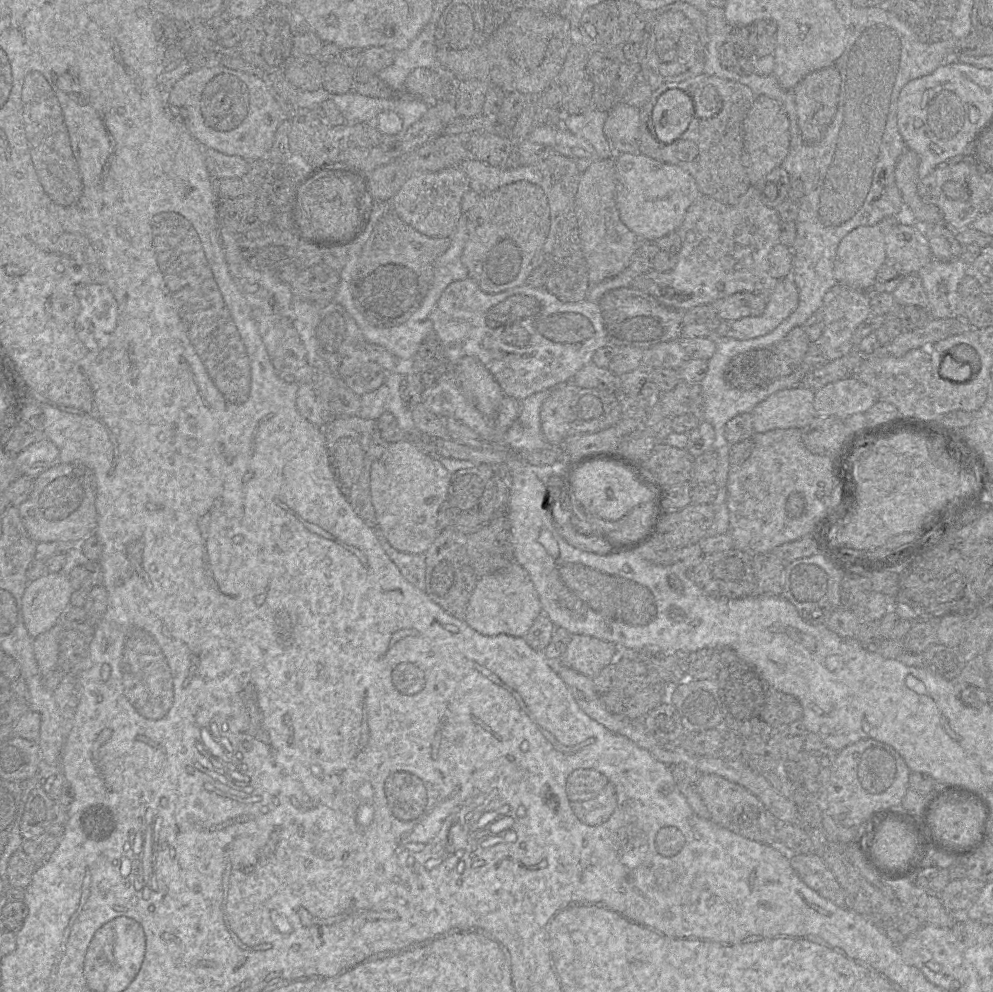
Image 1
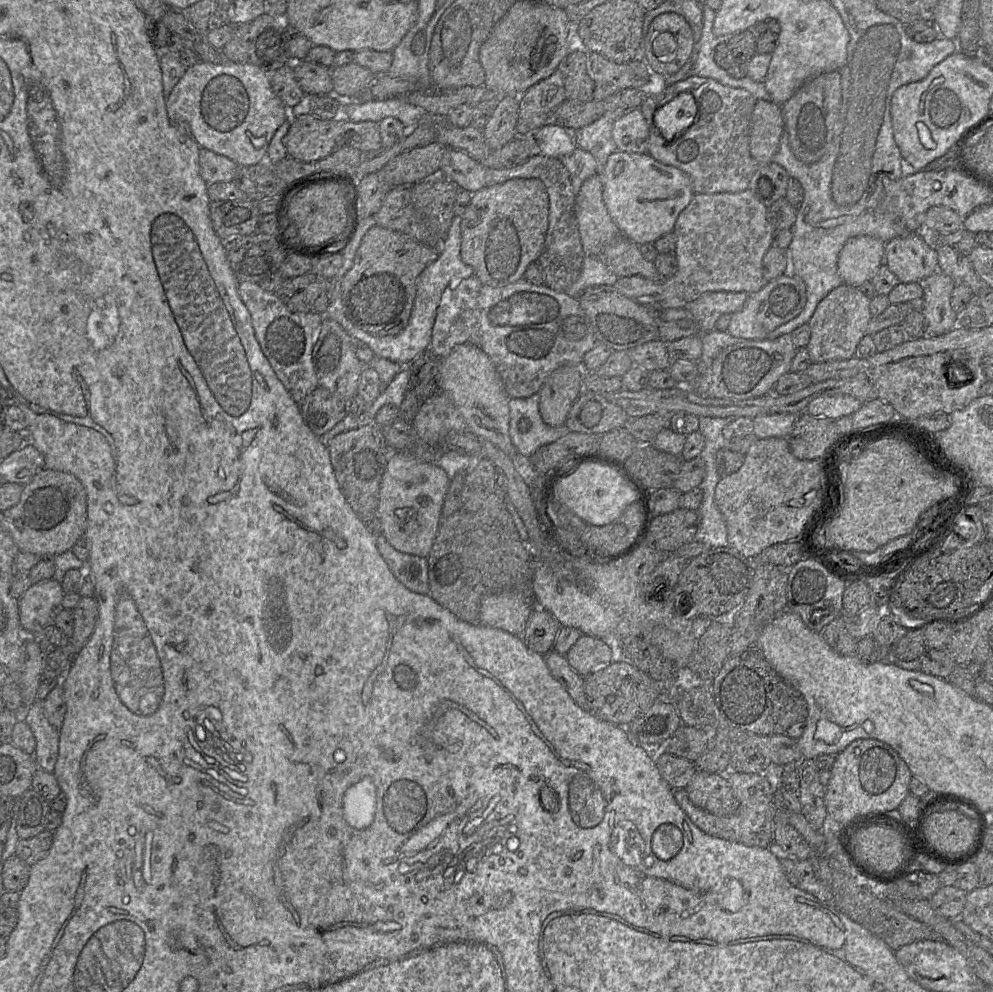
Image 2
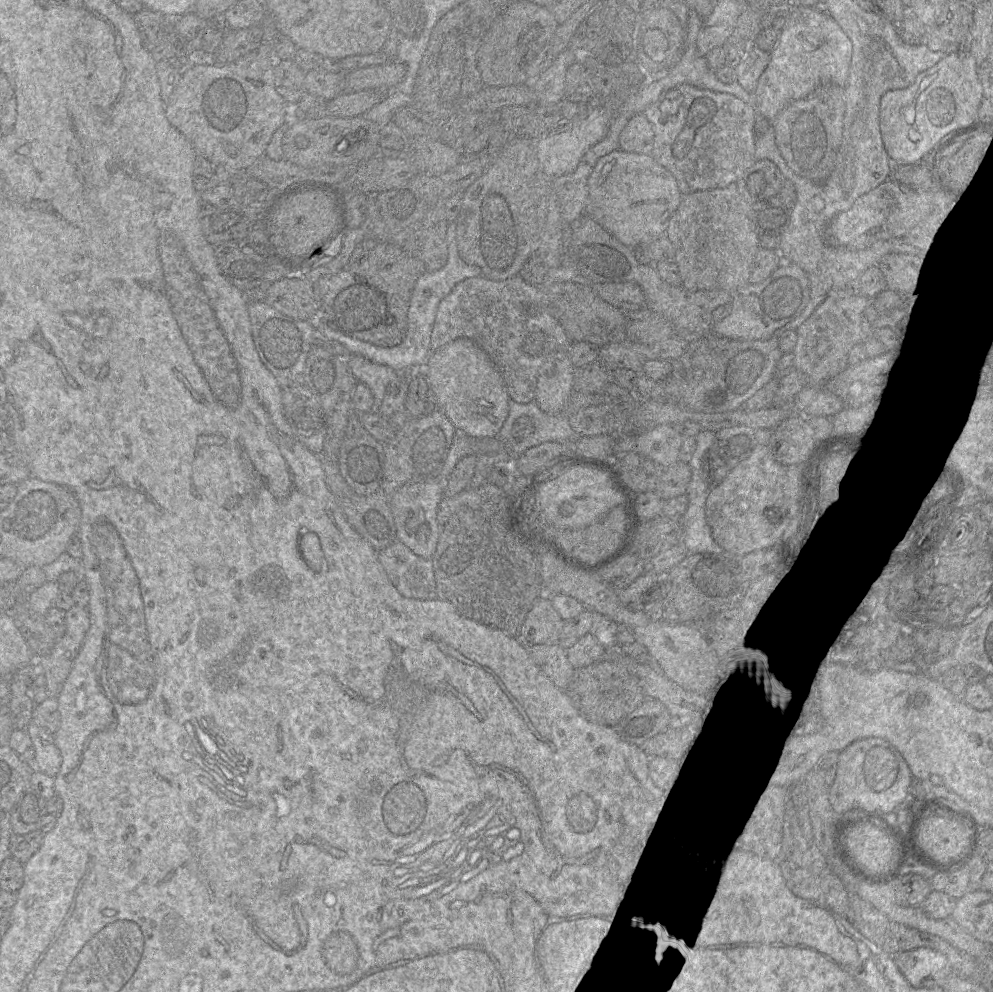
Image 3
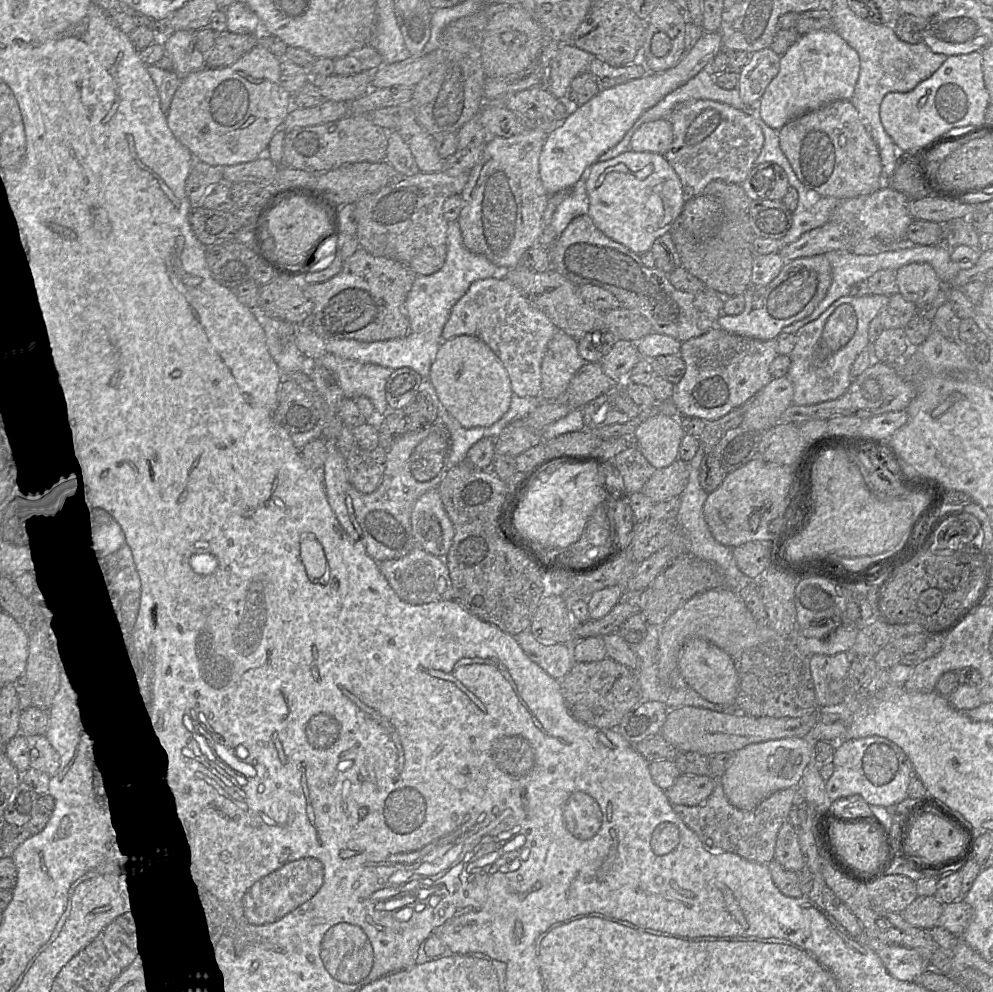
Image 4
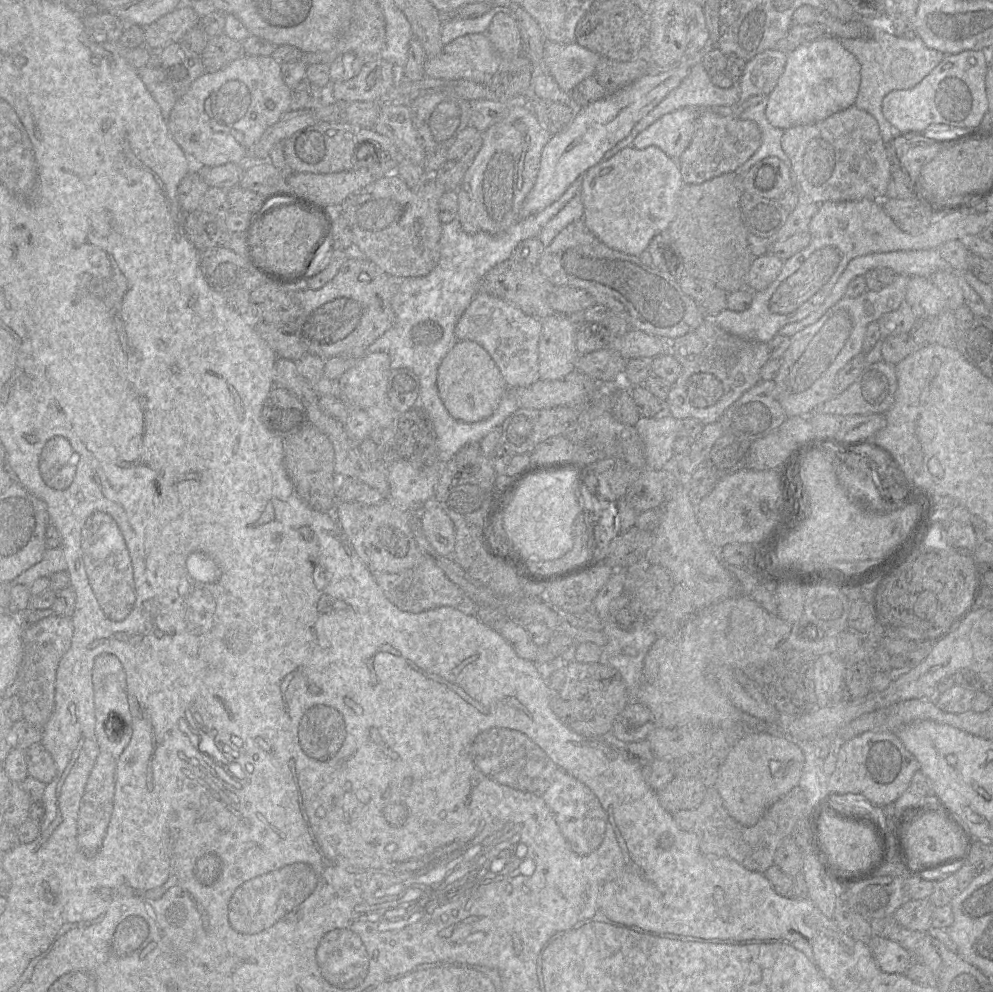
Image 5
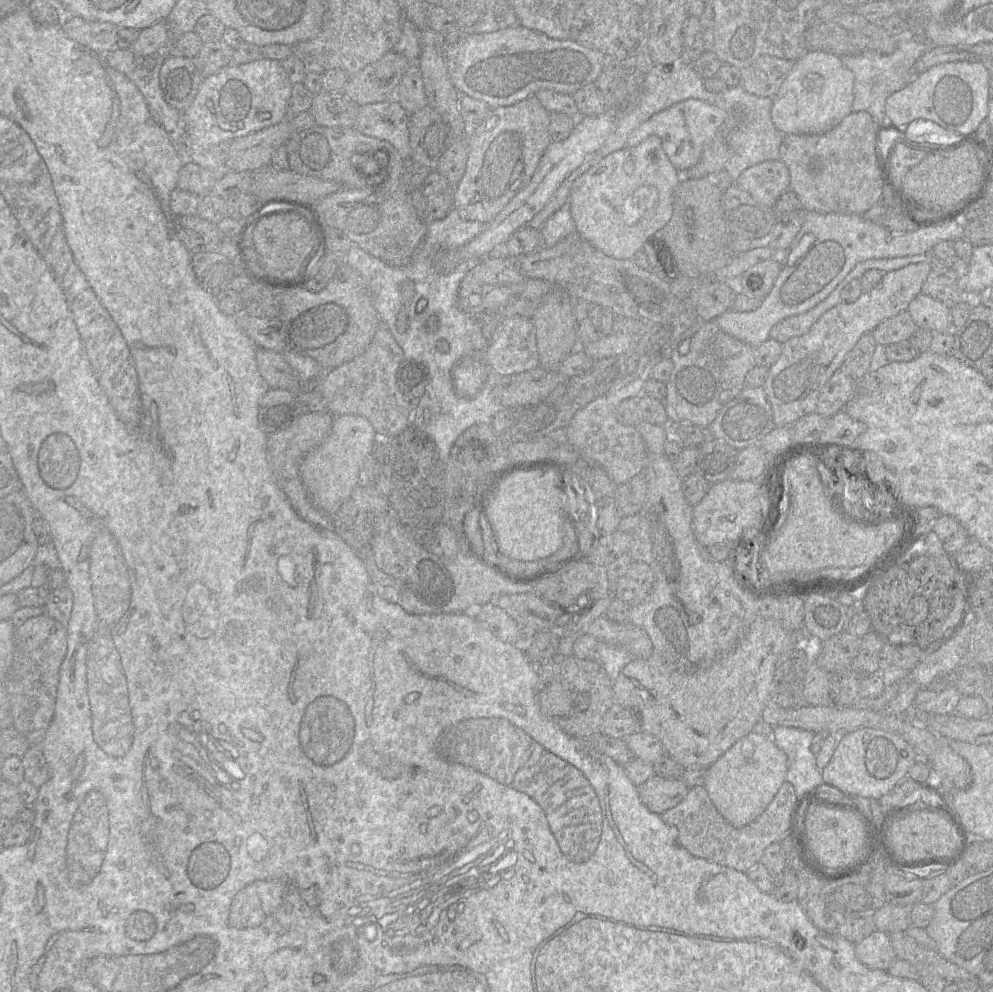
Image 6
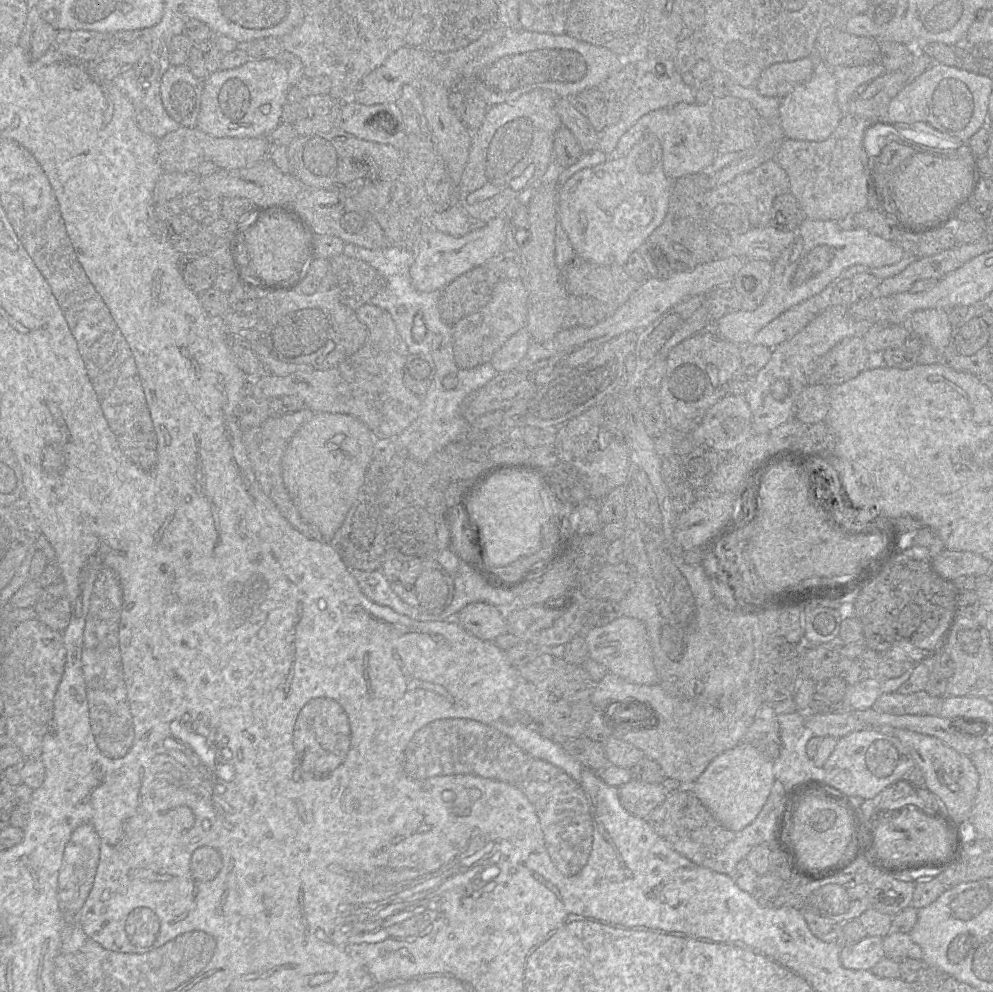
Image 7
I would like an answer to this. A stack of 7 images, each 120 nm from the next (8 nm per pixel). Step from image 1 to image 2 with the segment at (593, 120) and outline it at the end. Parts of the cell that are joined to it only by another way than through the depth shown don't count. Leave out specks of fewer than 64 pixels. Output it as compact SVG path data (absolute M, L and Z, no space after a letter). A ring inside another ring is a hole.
M615 109L606 112L591 124L574 131L577 146L592 154L598 163L598 172L606 164L608 157L617 151L612 138L614 122L629 110L632 109Z

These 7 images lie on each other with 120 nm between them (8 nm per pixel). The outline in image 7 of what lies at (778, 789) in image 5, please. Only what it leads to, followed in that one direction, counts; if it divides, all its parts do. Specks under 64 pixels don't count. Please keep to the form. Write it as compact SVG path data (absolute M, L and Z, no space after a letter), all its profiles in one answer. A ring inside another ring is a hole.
M747 742L715 757L693 783L692 790L714 818L725 828L739 831L749 825L765 805L774 782L774 761Z

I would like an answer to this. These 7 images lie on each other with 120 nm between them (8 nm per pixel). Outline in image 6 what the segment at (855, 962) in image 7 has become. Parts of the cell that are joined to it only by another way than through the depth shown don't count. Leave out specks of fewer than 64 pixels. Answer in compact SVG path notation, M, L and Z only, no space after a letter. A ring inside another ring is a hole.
M874 930L854 945L857 959L869 968L886 971L896 959L889 935L883 931Z

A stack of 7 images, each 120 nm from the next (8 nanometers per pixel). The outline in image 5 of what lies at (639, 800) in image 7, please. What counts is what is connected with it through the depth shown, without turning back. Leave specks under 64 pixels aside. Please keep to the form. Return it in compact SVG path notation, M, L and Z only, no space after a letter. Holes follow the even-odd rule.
M674 776L661 790L656 791L660 805L671 814L679 810L691 810L700 805L707 787L698 777Z

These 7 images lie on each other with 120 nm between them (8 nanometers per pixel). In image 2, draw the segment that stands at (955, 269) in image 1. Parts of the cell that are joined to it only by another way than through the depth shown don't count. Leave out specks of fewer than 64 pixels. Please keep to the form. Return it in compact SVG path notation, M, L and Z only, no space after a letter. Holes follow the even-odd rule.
M937 271L921 281L923 285L922 312L927 320L926 336L941 336L958 324L958 314L951 307L951 295L955 281Z

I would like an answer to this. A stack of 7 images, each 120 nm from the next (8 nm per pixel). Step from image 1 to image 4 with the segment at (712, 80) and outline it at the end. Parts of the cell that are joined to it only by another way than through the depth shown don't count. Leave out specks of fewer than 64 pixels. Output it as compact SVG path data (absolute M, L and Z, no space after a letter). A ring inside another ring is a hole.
M691 100L678 105L666 119L672 125L673 141L664 156L678 174L686 197L702 194L704 188L714 180L741 185L755 166L755 160L764 144L762 129L754 118L724 103Z

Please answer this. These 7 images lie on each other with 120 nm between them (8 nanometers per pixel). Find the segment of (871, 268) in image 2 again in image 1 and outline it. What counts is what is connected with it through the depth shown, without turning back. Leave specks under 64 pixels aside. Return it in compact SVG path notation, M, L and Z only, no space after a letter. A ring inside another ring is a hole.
M886 218L875 225L854 229L842 239L834 260L834 278L838 285L861 291L873 286L878 271L887 262L886 236L896 224L894 218Z

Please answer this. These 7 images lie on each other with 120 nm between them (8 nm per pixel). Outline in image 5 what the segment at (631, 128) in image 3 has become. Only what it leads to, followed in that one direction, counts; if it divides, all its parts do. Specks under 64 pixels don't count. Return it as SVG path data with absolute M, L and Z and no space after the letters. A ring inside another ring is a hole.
M686 107L665 114L641 131L631 146L636 149L656 146L669 157L678 160L691 143L701 111L700 108Z

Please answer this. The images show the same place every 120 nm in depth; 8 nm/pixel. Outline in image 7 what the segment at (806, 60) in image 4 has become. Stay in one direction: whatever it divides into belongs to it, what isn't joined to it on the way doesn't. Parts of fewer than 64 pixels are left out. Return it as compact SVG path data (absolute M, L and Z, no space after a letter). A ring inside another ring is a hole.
M823 61L816 64L810 79L781 99L779 115L785 137L815 142L826 140L844 116L837 103L836 90L832 69Z

